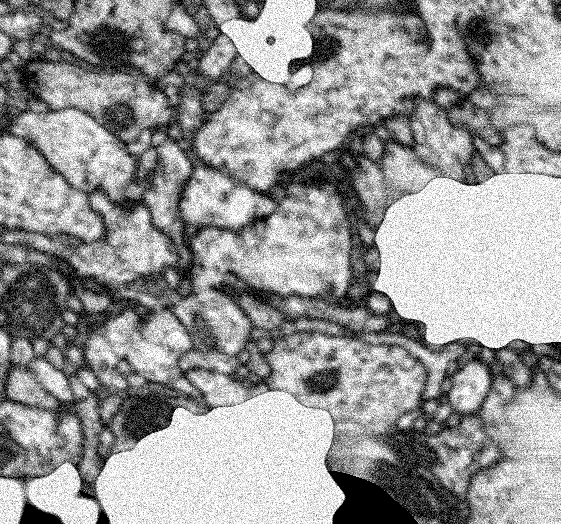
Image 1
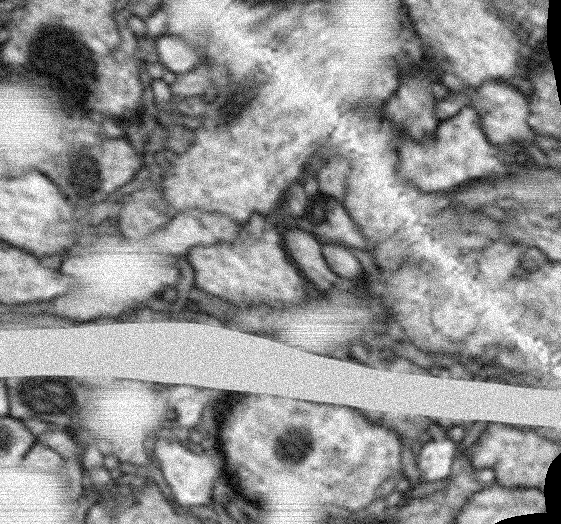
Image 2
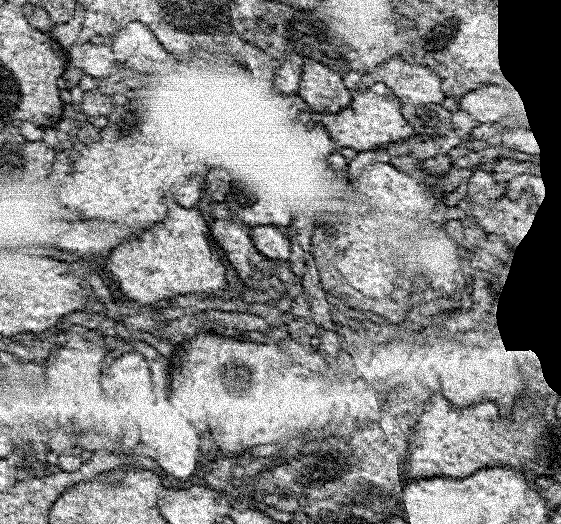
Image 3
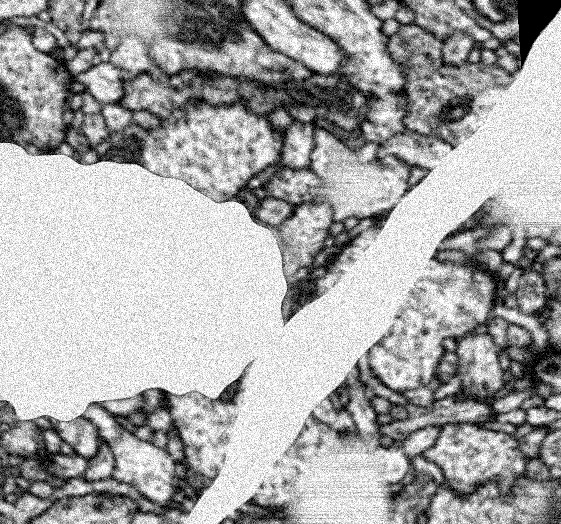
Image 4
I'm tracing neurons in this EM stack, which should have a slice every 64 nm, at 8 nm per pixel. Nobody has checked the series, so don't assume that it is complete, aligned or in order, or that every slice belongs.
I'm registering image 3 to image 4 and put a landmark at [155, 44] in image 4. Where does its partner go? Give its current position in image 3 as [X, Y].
[162, 33]

